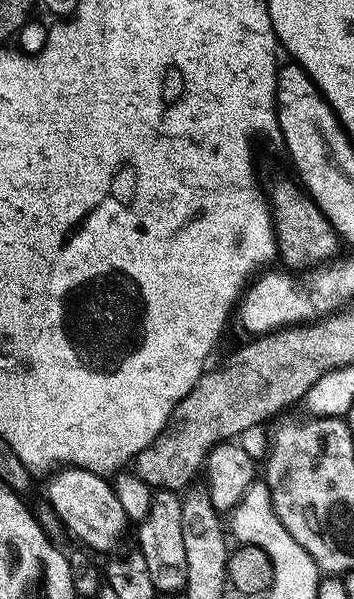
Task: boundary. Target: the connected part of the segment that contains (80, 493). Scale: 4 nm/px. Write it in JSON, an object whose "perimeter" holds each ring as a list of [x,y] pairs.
{"perimeter":[[[67,468],[55,471],[50,480],[49,507],[62,519],[62,527],[71,532],[90,552],[110,552],[122,540],[128,519],[121,506],[114,485],[105,475],[83,468]]]}

